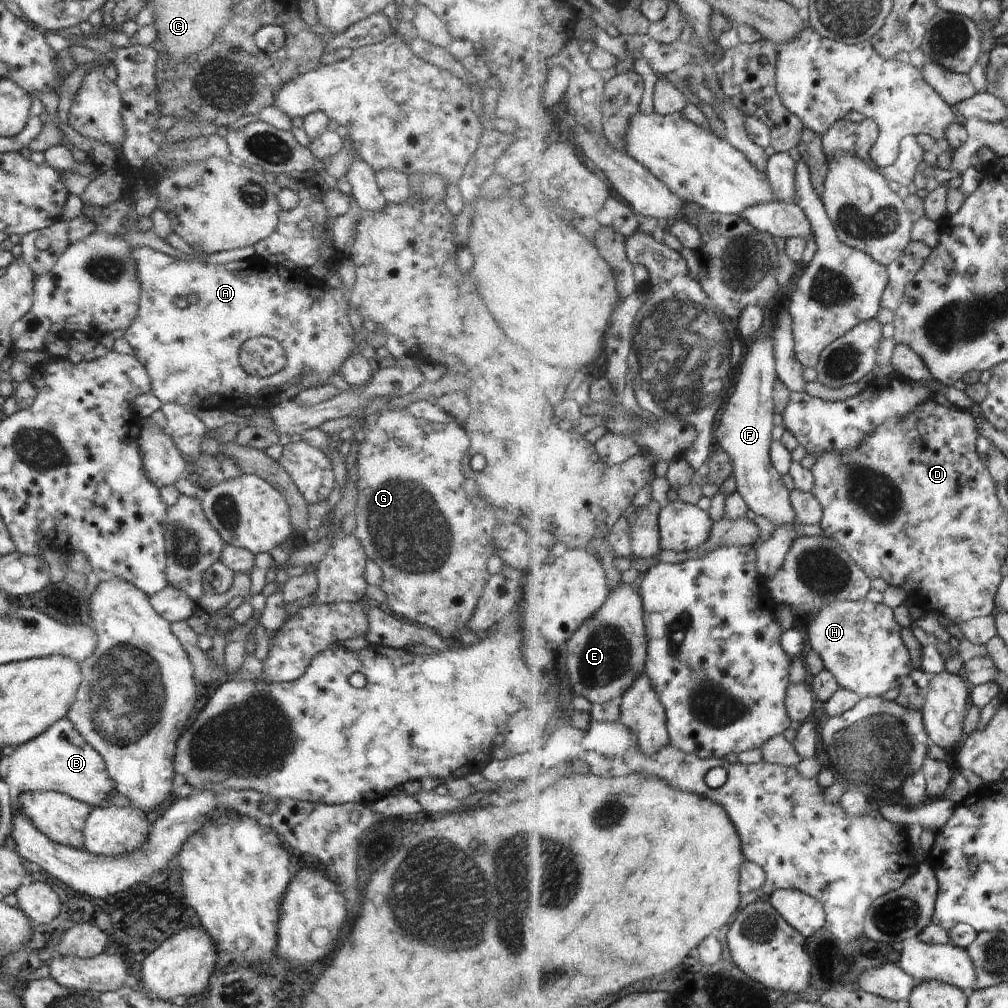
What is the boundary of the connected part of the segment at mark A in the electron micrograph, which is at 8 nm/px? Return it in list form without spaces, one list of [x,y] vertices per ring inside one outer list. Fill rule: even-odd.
[[[149,247],[133,248],[133,256],[136,260],[137,278],[141,287],[141,294],[138,313],[123,338],[132,347],[135,358],[146,368],[152,385],[150,393],[163,404],[176,403],[184,405],[186,408],[190,405],[200,404],[202,407],[235,412],[237,409],[247,407],[254,409],[254,396],[257,396],[265,398],[269,404],[273,405],[277,398],[292,399],[293,396],[298,395],[305,389],[326,385],[330,382],[328,380],[330,376],[338,375],[339,369],[345,360],[359,351],[353,342],[355,332],[346,313],[348,307],[346,298],[342,296],[338,289],[331,288],[324,281],[300,280],[300,278],[295,278],[292,272],[286,270],[282,265],[270,263],[266,259],[257,256],[224,265],[197,262],[196,260],[178,260],[178,258],[172,258],[168,254],[163,254]],[[255,337],[271,337],[280,342],[286,352],[286,369],[266,378],[252,377],[242,369],[239,358],[240,348],[245,341]]]

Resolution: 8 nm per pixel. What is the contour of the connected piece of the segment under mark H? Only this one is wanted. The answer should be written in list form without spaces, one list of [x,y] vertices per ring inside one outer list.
[[[838,600],[824,606],[820,612],[812,614],[808,624],[809,641],[821,656],[825,668],[830,670],[840,682],[840,686],[861,694],[863,698],[881,697],[890,690],[901,689],[915,669],[910,650],[902,638],[903,627],[894,617],[894,609],[884,603],[864,600]]]

